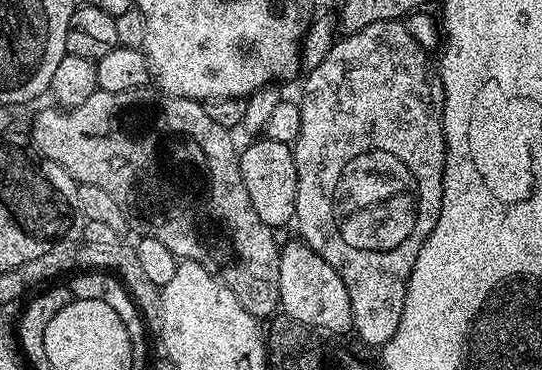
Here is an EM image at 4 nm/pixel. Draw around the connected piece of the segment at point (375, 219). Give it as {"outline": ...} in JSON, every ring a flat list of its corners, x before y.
{"outline":[[391,19,378,21,357,35,344,35,337,38,332,51,322,61,318,69,306,75,304,80,304,96,298,99,301,111,301,129,298,133,292,152,298,169,298,197,296,198,296,217,294,227,297,227,299,238,314,248,352,247,352,255,344,259,342,274,344,283,352,293,353,320,372,319,372,327,357,326,354,335,364,343,369,343,375,349,383,348,385,343,394,337,398,329,398,321,402,321,404,298,408,295,408,278,412,272,414,261,422,249,422,245,430,237,434,225,440,216,440,202,444,196,444,87,440,84,437,68,428,60,429,52,408,31,407,22]]}

